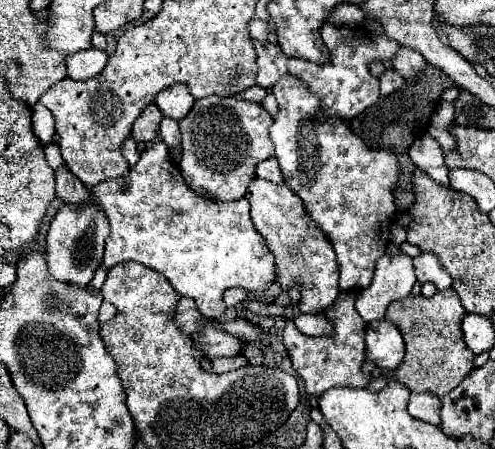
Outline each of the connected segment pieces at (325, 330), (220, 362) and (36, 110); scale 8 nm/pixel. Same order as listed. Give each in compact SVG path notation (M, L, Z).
M299 314L295 320L295 326L307 334L307 336L323 336L331 332L331 322L323 318L323 314Z
M242 354L233 357L223 357L217 358L217 360L213 360L211 362L211 372L215 372L215 374L223 374L223 372L229 372L231 370L236 370L241 366L245 366L248 364L248 359Z
M41 102L33 106L33 132L43 144L49 144L55 134L55 120Z

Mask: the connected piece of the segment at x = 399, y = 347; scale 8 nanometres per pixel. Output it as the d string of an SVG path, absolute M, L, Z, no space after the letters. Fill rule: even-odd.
M375 320L367 326L367 360L373 360L383 372L395 370L405 354L405 344L399 328L389 320Z

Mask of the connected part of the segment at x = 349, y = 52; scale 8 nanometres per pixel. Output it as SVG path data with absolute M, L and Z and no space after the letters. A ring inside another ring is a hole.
M325 24L321 28L321 36L331 54L331 64L325 64L325 66L307 62L301 58L287 58L279 50L277 44L261 46L261 42L251 40L255 46L257 66L259 66L255 82L261 88L267 88L267 86L273 86L283 74L293 74L299 80L305 80L309 84L309 90L321 98L325 116L339 116L339 118L351 120L351 118L359 116L365 108L369 108L377 102L377 94L379 94L377 78L373 78L369 74L369 62L391 60L395 56L395 52L399 50L399 44L387 36L375 36L367 28L341 28L341 26L333 26L333 24Z

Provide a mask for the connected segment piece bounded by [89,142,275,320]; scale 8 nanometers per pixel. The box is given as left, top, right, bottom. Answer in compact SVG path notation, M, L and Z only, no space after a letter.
M155 142L147 150L143 150L139 162L129 170L127 176L105 180L89 188L89 192L105 212L111 228L109 238L105 240L103 264L107 268L113 268L121 262L133 260L161 272L171 282L171 286L179 296L187 296L197 302L197 308L205 318L217 320L225 312L223 292L227 288L239 286L249 292L261 292L271 282L275 282L273 254L269 252L265 240L251 222L249 200L215 202L199 198L193 190L185 186L179 166L169 156L167 146L163 142Z

